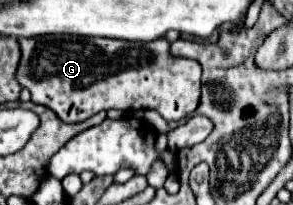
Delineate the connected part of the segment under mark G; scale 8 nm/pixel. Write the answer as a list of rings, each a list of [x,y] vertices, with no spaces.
[[[45,35],[45,39],[19,39],[19,45],[23,55],[17,81],[31,91],[33,103],[53,109],[65,123],[81,123],[103,109],[155,109],[167,121],[181,121],[199,105],[201,65],[171,55],[165,37],[143,43]]]

